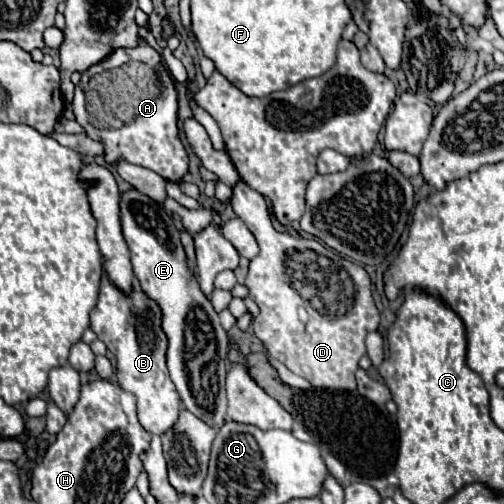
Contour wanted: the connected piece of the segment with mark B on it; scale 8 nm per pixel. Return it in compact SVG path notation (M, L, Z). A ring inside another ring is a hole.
M102 273L98 303L90 313L90 329L106 343L108 351L114 353L118 383L124 391L136 395L138 419L142 427L156 435L168 431L174 425L174 419L178 419L180 399L166 367L168 337L162 329L160 305L138 289L124 293L108 279L106 273Z

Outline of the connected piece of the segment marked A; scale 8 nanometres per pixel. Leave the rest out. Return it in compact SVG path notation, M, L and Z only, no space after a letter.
M140 41L140 45L130 51L114 51L114 55L106 59L106 63L98 63L98 67L90 67L90 71L84 71L80 83L76 85L72 107L76 121L84 127L86 135L94 141L100 141L106 147L108 163L114 163L120 157L124 157L134 165L146 167L162 175L166 181L178 181L188 171L188 153L178 137L176 125L176 83L172 81L168 69L162 65L160 53L152 49L148 43Z

